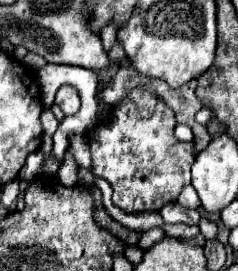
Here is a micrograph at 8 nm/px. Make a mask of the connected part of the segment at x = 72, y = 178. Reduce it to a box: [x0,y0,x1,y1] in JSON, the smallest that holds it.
[58,152,78,188]

